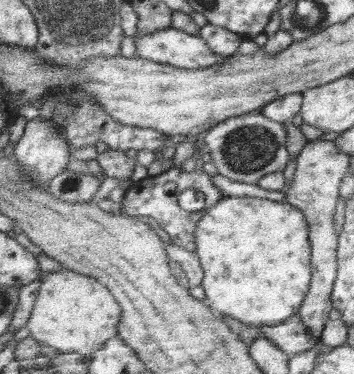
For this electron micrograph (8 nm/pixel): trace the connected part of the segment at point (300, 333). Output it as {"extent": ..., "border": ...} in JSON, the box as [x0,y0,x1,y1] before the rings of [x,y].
{"extent":[260,313,318,356],"border":[[[299,313],[289,317],[283,324],[262,326],[260,330],[266,339],[273,341],[289,356],[309,350],[318,341],[313,339],[306,326],[302,325]]]}

